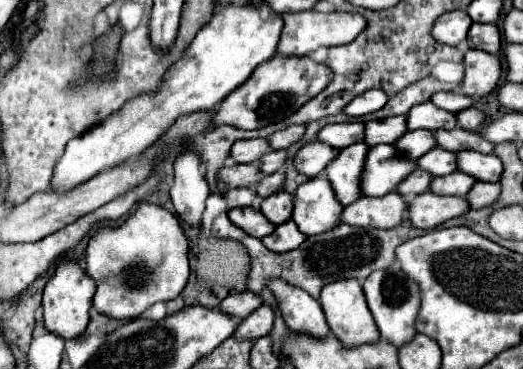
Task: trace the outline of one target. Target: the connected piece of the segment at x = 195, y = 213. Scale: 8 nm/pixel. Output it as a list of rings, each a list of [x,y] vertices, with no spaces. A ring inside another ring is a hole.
[[[186,150],[174,162],[174,186],[170,190],[176,214],[190,226],[200,226],[206,210],[206,198],[210,196],[204,168],[196,152]]]

